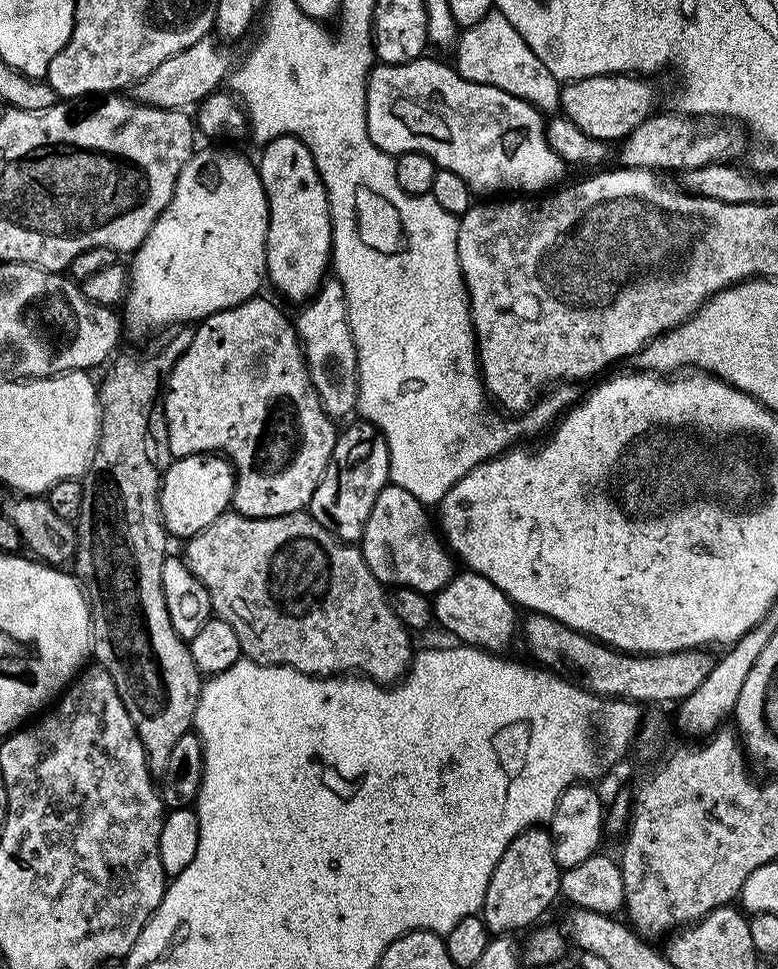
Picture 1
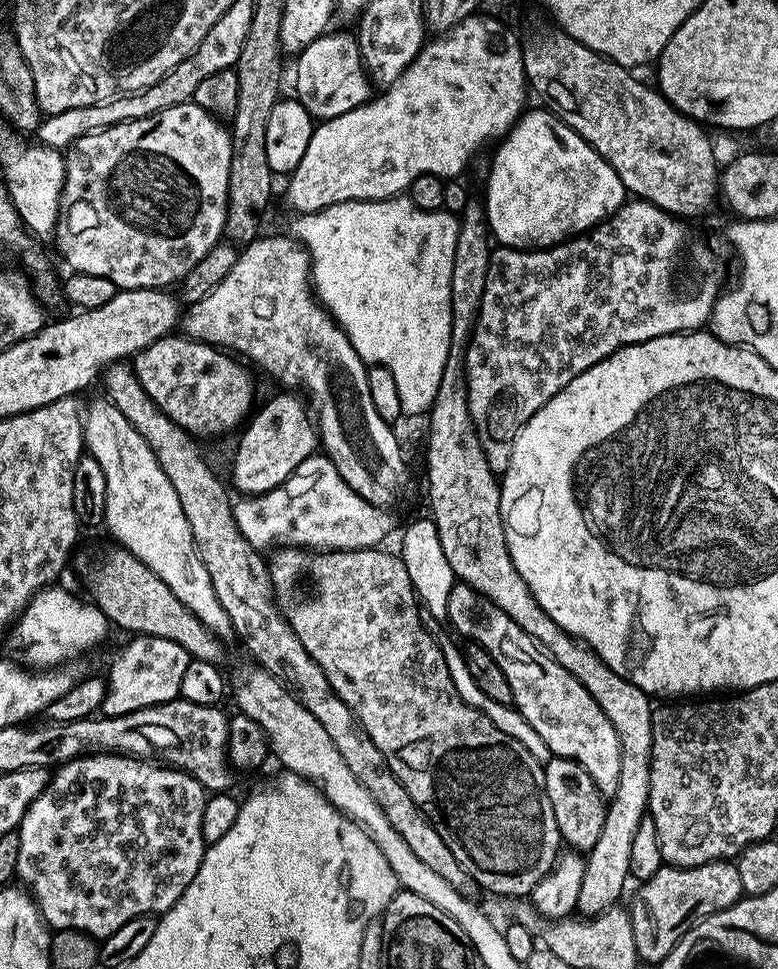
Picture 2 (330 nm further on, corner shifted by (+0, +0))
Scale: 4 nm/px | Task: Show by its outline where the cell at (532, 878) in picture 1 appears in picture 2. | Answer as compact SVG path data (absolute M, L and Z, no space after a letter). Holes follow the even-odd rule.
M552 756L544 764L544 777L546 798L550 798L550 806L558 822L561 841L569 849L586 854L594 846L594 842L598 842L598 834L602 834L605 797L600 795L598 786L594 786L594 778L590 778L590 774L586 774L586 770L578 766L578 762L561 756Z

